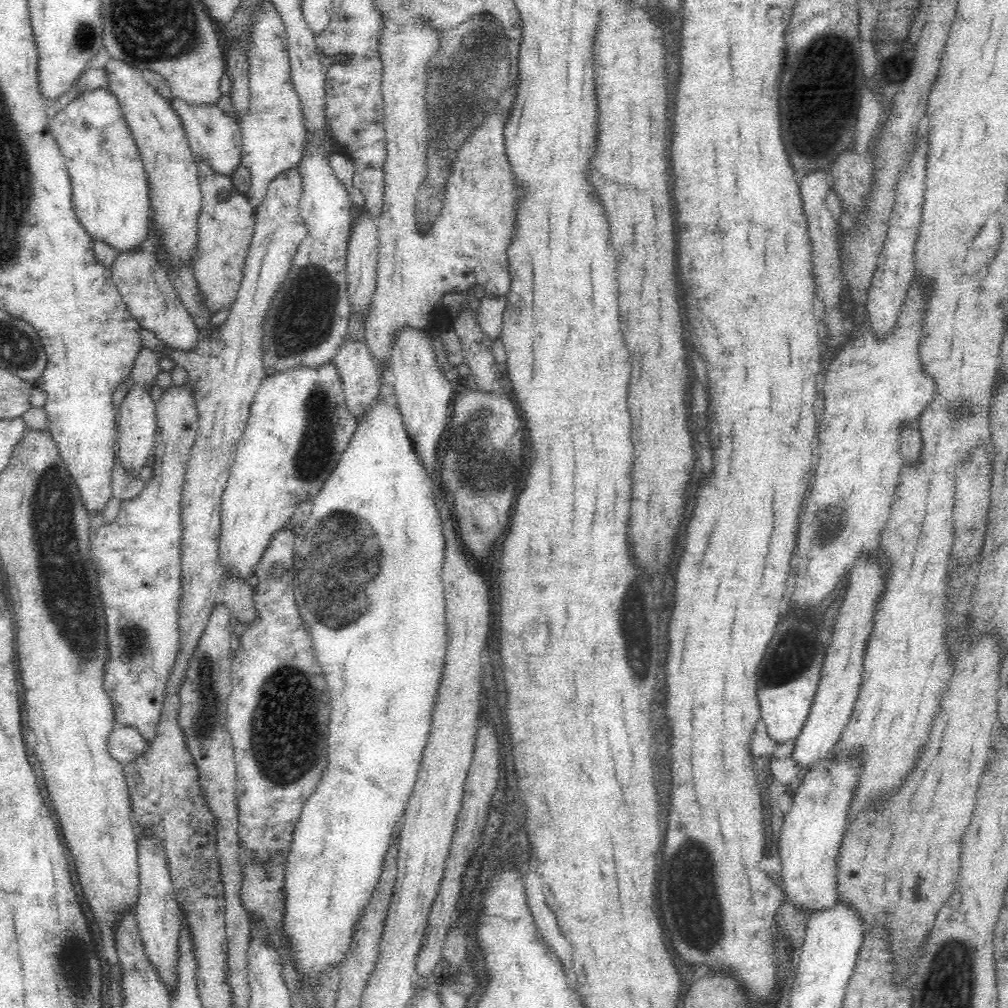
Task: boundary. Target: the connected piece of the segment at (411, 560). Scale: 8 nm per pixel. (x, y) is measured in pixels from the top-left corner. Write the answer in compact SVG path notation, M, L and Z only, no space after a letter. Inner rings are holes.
M394 397L392 398L375 398L365 410L365 413L357 418L357 427L353 432L353 435L350 437L350 442L348 446L342 451L340 454L338 462L334 467L334 470L331 470L331 473L323 480L322 488L318 491L318 494L315 494L315 497L312 500L312 508L307 521L301 525L301 531L299 535L295 538L295 547L294 547L294 564L292 569L290 569L293 574L293 584L295 585L295 598L297 603L297 608L299 609L299 616L304 620L304 623L307 625L307 629L309 630L312 643L313 643L313 652L316 657L317 663L323 672L326 684L327 691L329 692L329 697L331 698L331 714L329 716L329 736L327 738L328 741L328 764L326 771L320 778L320 782L318 782L318 786L316 786L316 790L310 798L306 801L304 808L302 808L302 812L300 814L300 820L296 823L290 846L288 864L286 864L285 868L285 881L286 881L286 912L285 912L285 927L286 933L290 936L290 947L294 950L294 954L296 954L298 958L298 969L302 970L302 973L306 974L309 982L309 990L314 990L314 986L317 983L317 974L325 969L328 965L333 965L334 963L340 963L343 961L343 956L347 951L347 946L350 942L350 935L352 932L352 925L354 921L361 915L361 910L363 906L366 904L368 895L372 892L376 881L378 880L380 874L380 867L382 864L382 860L384 860L384 853L387 847L387 842L390 838L391 830L393 826L402 821L403 810L405 809L406 801L410 796L410 791L414 786L414 781L416 780L416 773L419 767L420 759L422 758L422 751L424 745L426 744L426 739L429 733L429 728L431 724L431 710L435 701L436 691L439 685L439 680L443 671L443 664L445 661L445 655L447 650L447 626L446 626L446 610L445 610L445 591L444 584L441 577L441 572L443 570L444 562L445 562L445 552L446 552L446 537L444 530L444 521L442 521L442 515L440 514L440 507L438 507L436 496L436 491L434 491L434 479L432 479L432 475L428 470L428 467L424 465L424 461L421 459L421 455L418 454L417 446L414 445L413 438L410 437L408 431L406 431L406 425L404 419L402 418L402 411L400 407L398 407L398 403Z

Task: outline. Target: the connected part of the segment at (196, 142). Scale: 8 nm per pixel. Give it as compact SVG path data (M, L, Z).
M170 100L180 114L184 124L190 149L201 162L206 162L213 172L230 177L241 166L243 135L238 120L228 117L219 107L194 107L181 101Z

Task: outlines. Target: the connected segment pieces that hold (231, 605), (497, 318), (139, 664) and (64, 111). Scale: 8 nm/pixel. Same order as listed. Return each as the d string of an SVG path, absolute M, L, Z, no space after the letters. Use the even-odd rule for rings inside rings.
M225 578L221 586L225 588L226 594L223 606L230 617L236 618L244 626L250 626L259 620L253 598L255 588L241 578Z
M484 295L479 300L476 317L480 328L492 340L498 338L502 332L502 314L506 308L505 295Z
M184 384L184 386L174 386L166 389L160 396L160 399L155 402L155 415L156 415L156 431L155 431L155 444L152 454L154 455L154 464L152 464L153 474L152 478L146 481L146 488L140 492L138 496L131 498L127 501L121 501L121 507L118 516L115 520L109 524L102 525L92 533L90 540L90 554L93 558L93 565L97 572L97 579L99 583L99 592L101 593L101 600L104 604L105 614L108 624L108 640L110 640L110 660L106 662L110 664L108 666L108 674L105 678L106 693L110 695L112 699L112 706L114 707L114 713L116 714L116 724L122 726L132 726L138 728L140 733L146 742L148 742L155 733L156 724L158 724L158 718L160 718L160 711L163 701L163 686L170 667L174 662L175 655L178 654L178 598L180 595L180 567L179 567L179 546L181 537L180 526L180 499L181 490L183 486L183 478L185 473L186 461L189 457L190 447L194 442L196 421L198 420L197 410L195 407L195 400L191 397L190 384Z
M92 89L85 90L80 93L75 99L70 102L66 107L61 108L61 110L56 114L56 116L50 122L50 133L52 137L56 140L56 145L64 157L64 162L66 162L66 171L70 176L70 186L71 186L71 203L74 209L74 214L80 223L80 226L85 230L85 232L92 238L92 241L102 241L104 244L108 244L110 248L114 248L117 254L124 254L130 252L140 251L140 246L142 242L149 238L150 228L153 222L150 216L150 199L148 194L148 178L146 177L141 156L139 155L137 145L133 135L131 134L130 128L126 123L124 114L122 113L122 107L120 107L120 102L118 97L114 93L110 92L108 89Z

